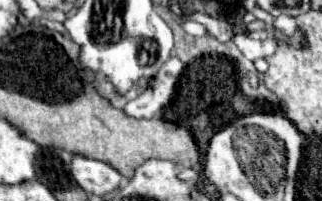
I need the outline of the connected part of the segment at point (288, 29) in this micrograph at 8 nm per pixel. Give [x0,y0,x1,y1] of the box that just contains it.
[275,16,297,36]

